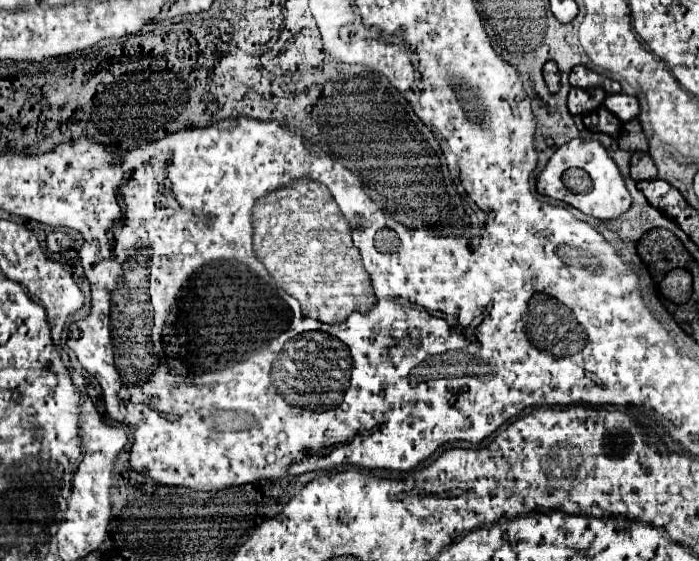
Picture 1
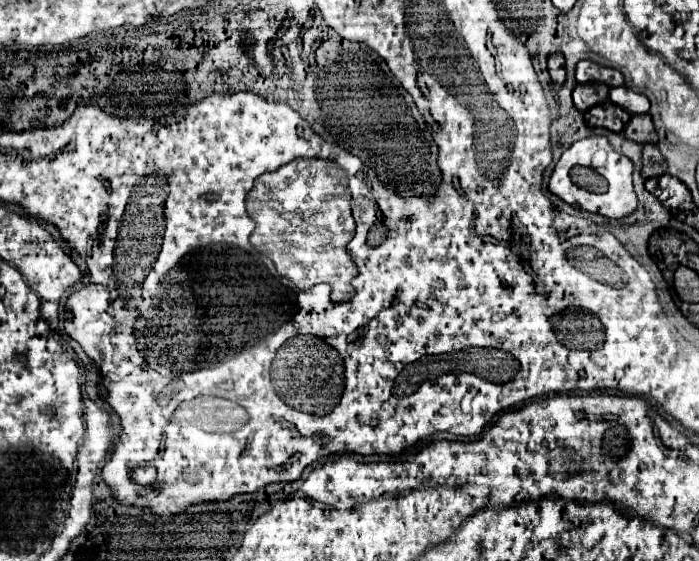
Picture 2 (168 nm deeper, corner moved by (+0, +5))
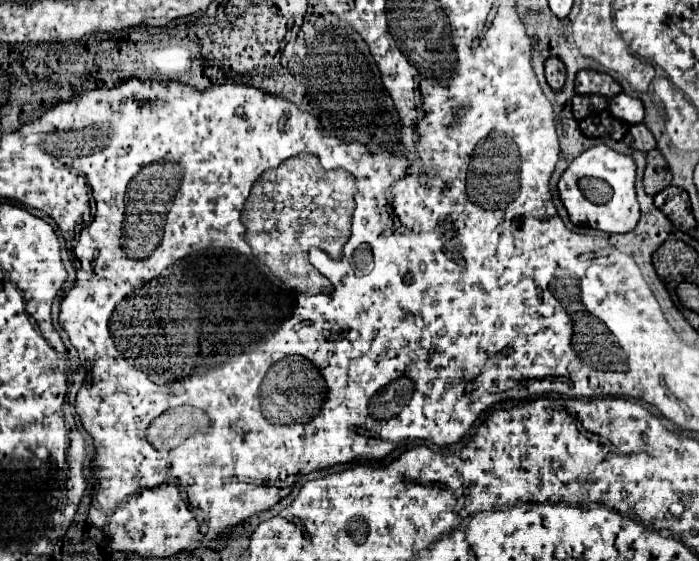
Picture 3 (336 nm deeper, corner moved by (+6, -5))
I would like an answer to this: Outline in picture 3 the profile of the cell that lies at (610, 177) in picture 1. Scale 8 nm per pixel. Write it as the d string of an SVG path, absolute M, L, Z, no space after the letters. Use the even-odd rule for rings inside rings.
M599 144L599 146L593 146L585 152L581 152L567 166L567 170L561 174L559 184L557 184L557 192L559 192L559 198L561 198L563 206L567 208L573 224L585 224L589 228L597 228L597 230L603 230L607 234L631 232L637 226L639 204L637 204L637 198L635 198L635 162L631 160L631 156L619 154L605 144ZM583 176L593 176L593 178L605 180L613 188L613 198L603 206L595 206L591 202L587 202L583 198L579 186L577 186L577 180L583 178Z

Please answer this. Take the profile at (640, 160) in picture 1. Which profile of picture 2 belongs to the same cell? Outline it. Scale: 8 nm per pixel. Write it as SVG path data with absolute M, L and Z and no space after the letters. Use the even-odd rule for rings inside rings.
M645 144L645 148L643 148L643 170L641 170L641 176L647 180L647 178L663 176L665 172L667 172L667 160L659 152L659 148L655 144Z

